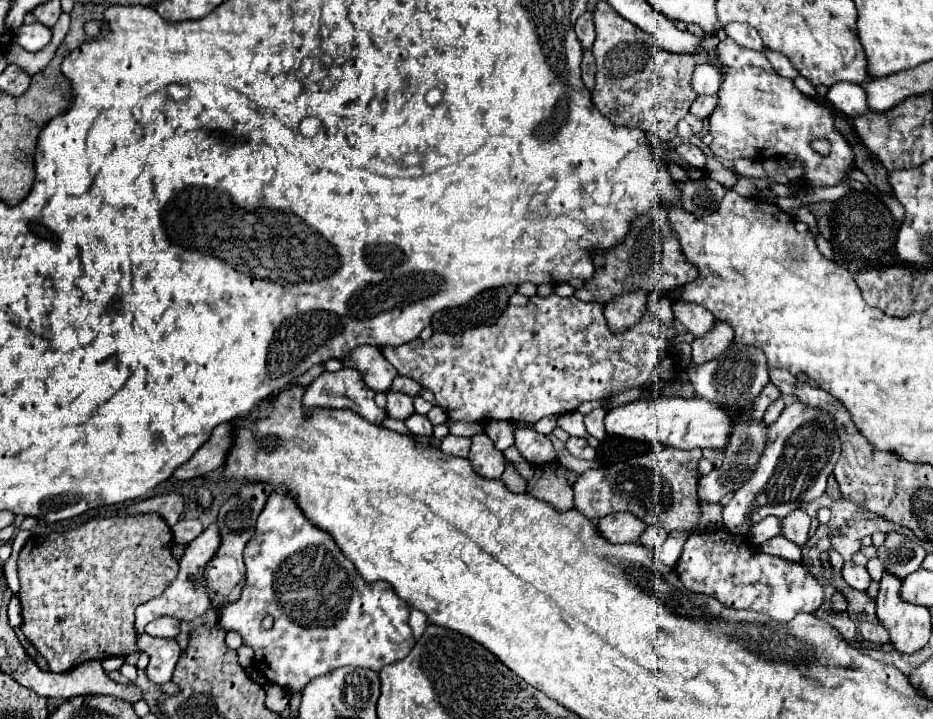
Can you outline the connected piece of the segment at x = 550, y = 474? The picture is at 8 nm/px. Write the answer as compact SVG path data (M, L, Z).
M551 464L551 466L543 466L543 468L537 468L535 470L535 476L529 480L527 484L527 492L543 502L549 502L557 512L565 512L565 510L571 510L573 508L573 488L571 484L567 482L565 478L565 466L561 464Z

